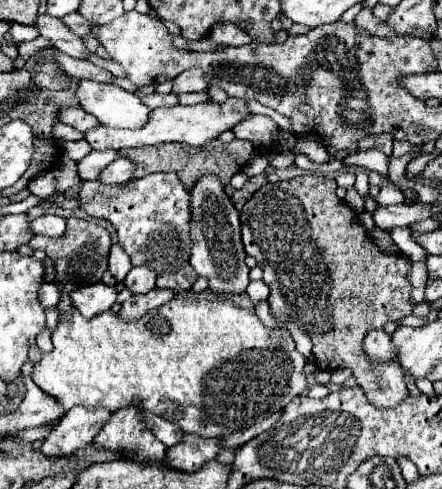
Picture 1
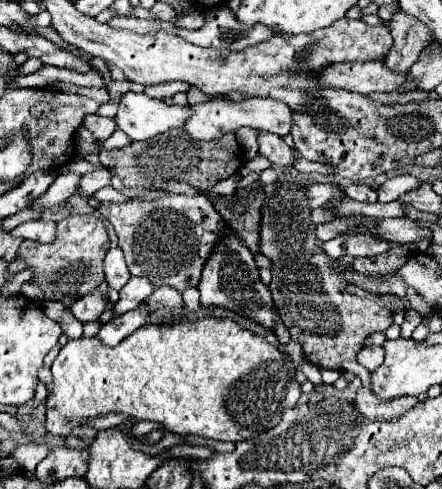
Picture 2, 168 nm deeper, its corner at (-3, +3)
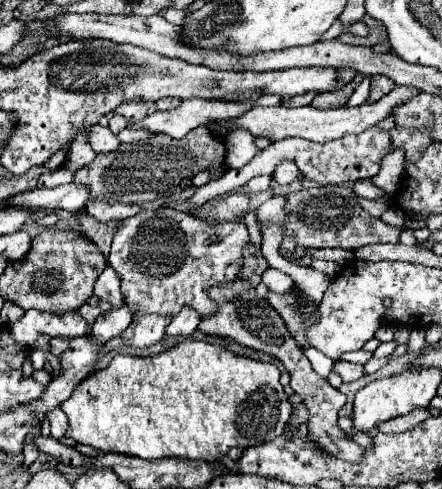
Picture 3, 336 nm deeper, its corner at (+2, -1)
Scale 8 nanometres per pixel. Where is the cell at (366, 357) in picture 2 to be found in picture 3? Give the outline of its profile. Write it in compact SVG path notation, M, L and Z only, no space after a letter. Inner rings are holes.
M336 362L334 370L342 376L344 382L352 382L364 376L364 364L352 364L352 362Z

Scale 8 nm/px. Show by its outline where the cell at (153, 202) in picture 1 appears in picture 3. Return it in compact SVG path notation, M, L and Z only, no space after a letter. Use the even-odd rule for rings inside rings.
M172 208L142 210L120 222L116 228L108 264L118 272L122 280L122 294L126 304L136 314L178 314L182 306L194 308L200 316L208 316L216 310L216 304L208 298L208 288L218 282L228 282L238 276L242 266L242 246L248 242L248 230L242 222L206 222L192 214Z

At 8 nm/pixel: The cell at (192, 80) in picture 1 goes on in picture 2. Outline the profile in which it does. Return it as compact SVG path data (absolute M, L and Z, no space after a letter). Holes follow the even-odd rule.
M165 82L165 84L159 84L159 86L147 86L145 88L145 94L149 98L167 98L167 96L173 96L177 92L187 92L189 90L189 84L187 82Z

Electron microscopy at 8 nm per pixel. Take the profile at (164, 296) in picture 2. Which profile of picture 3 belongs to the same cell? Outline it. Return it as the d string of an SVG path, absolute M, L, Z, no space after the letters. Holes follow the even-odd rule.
M134 314L132 324L128 326L128 330L124 330L124 334L112 338L106 346L104 352L110 350L118 350L122 346L134 346L134 348L144 348L144 346L152 346L158 340L162 340L162 336L166 334L166 328L170 324L172 316L152 316L146 314L144 318L140 314Z

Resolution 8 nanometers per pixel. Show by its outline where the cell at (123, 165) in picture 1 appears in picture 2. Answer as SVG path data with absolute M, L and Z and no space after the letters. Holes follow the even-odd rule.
M99 168L89 174L83 174L77 184L77 194L85 196L85 198L93 198L93 194L99 188L107 186L111 182L111 178L113 178L113 170L109 170L109 168Z

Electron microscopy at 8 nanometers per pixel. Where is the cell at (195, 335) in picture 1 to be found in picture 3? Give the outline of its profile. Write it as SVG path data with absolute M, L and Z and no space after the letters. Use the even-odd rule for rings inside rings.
M192 338L176 344L170 350L154 354L154 356L144 356L142 358L142 356L116 354L106 368L90 374L86 380L82 380L76 386L76 390L72 392L72 396L66 402L60 404L60 408L68 416L68 424L70 424L64 436L76 440L78 444L90 444L92 448L98 448L102 452L120 452L120 454L128 454L128 456L136 456L136 458L144 458L144 460L192 458L192 460L206 460L206 462L216 462L232 446L248 448L248 446L256 446L256 444L264 442L268 438L268 434L276 434L278 436L284 430L284 426L286 426L286 422L290 418L290 412L292 412L292 404L290 404L288 396L284 394L284 388L280 384L280 370L272 362L262 362L262 360L238 356L232 350L228 350L226 346L210 344L210 342L202 342L202 340L192 340Z

